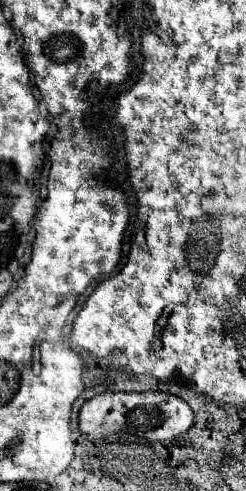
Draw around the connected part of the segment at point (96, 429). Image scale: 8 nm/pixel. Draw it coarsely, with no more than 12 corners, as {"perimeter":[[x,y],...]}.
{"perimeter":[[105,392],[83,404],[89,438],[173,440],[195,424],[167,392]]}

